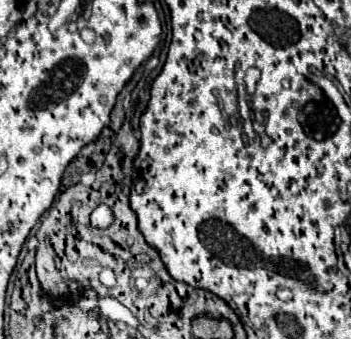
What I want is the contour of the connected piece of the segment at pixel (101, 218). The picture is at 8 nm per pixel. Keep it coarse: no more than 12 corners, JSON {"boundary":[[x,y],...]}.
{"boundary":[[99,205],[91,213],[93,227],[109,227],[113,211]]}

